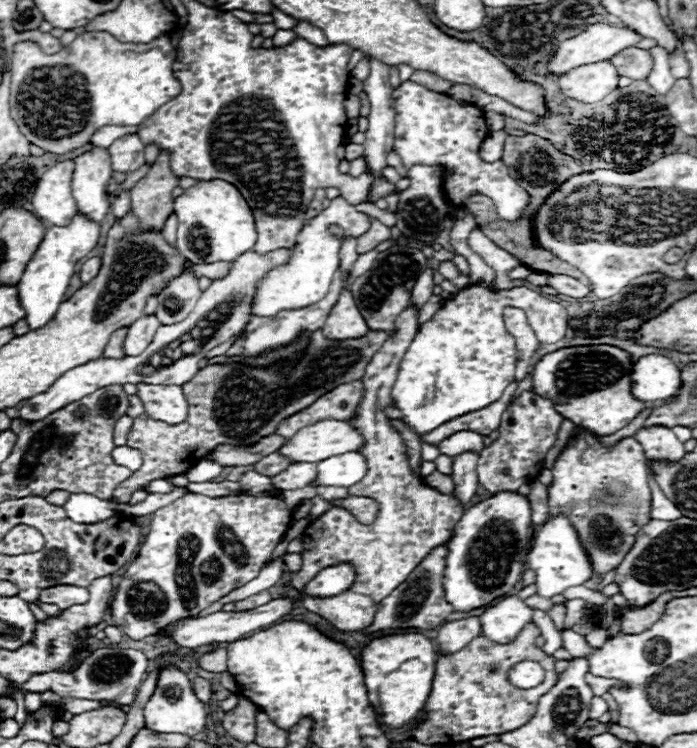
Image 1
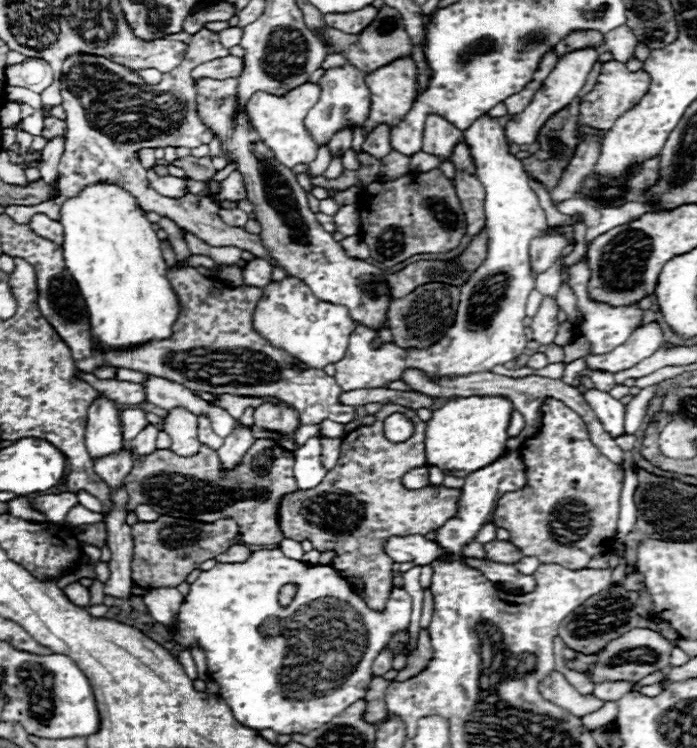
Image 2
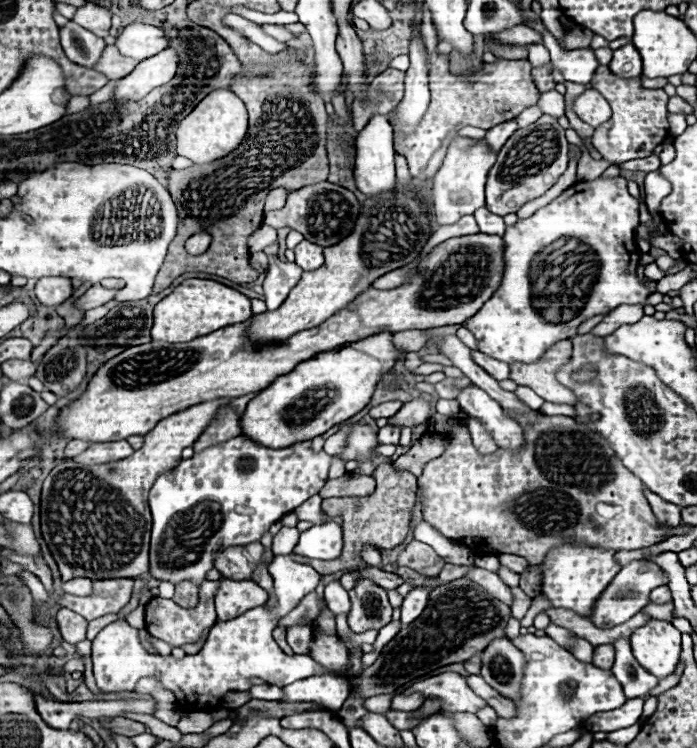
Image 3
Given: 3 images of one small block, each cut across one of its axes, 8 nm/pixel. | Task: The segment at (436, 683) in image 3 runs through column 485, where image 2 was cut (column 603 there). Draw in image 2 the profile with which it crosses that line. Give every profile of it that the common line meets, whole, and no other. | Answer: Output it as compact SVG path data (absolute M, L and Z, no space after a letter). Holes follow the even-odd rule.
M552 672L552 676L548 676L548 680L544 680L544 684L540 686L540 692L546 700L550 700L552 704L572 712L574 716L586 716L586 714L592 714L604 706L604 700L600 700L592 694L590 696L580 694L558 672Z

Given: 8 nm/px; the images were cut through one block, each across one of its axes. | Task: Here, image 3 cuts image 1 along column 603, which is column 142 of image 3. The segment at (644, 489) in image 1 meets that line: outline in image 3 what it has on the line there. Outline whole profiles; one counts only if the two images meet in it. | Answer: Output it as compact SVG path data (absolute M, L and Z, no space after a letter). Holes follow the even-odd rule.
M230 398L208 400L160 420L154 430L144 436L144 446L130 458L90 468L74 460L64 460L48 474L42 488L40 524L42 536L60 568L62 580L134 578L148 572L152 524L148 492L162 472L180 464L182 450L202 436L216 412L228 402ZM128 502L140 516L128 516Z

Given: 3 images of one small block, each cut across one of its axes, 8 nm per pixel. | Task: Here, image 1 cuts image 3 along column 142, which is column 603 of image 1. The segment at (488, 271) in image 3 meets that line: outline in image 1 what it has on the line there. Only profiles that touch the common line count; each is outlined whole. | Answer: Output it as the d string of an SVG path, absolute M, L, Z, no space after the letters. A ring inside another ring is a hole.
M608 344L560 348L546 354L532 372L532 390L556 404L556 412L600 436L610 436L634 420L648 404L632 396L632 356Z

